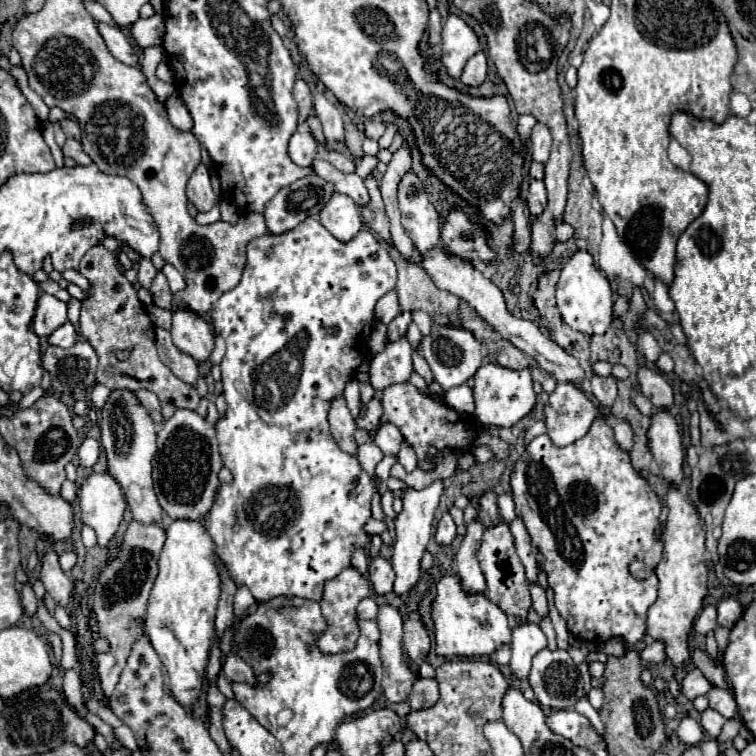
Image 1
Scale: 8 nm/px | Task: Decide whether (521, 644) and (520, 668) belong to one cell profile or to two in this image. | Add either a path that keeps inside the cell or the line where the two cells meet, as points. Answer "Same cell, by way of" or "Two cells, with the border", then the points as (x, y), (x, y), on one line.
Same cell, by way of (519, 656)

